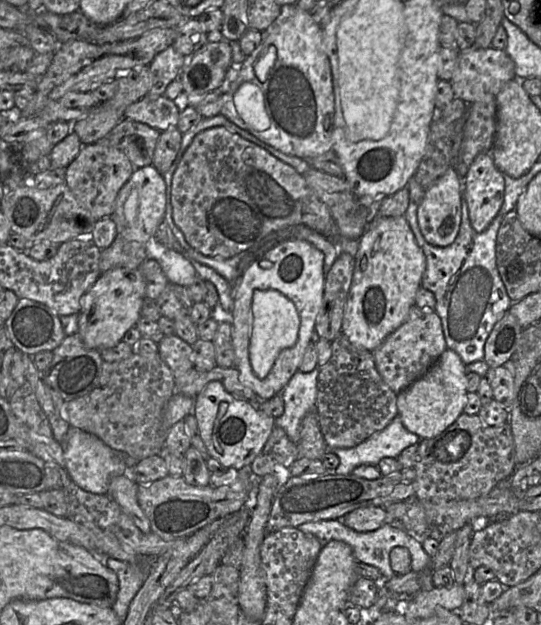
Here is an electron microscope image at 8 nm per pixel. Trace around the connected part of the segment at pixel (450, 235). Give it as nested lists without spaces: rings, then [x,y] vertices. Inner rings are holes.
[[[454,167],[425,191],[417,217],[429,244],[446,247],[455,241],[461,225],[461,197],[459,175]]]

